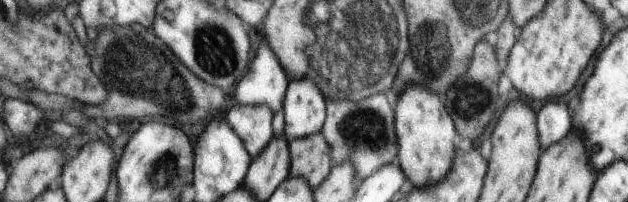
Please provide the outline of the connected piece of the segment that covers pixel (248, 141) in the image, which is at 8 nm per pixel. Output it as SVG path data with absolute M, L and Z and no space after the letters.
M265 105L233 106L227 115L223 115L227 125L241 137L247 155L252 159L261 153L261 149L271 139L271 119L273 113Z

